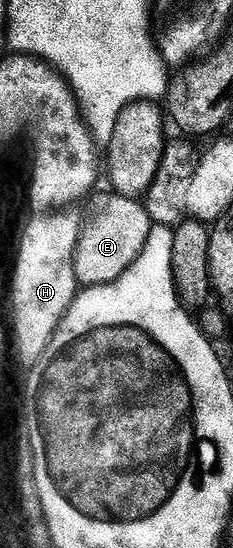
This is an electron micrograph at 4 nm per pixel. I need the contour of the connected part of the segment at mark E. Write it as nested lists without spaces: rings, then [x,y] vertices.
[[[113,195],[104,209],[93,218],[88,229],[81,233],[75,249],[76,278],[81,285],[112,284],[142,254],[152,233],[153,222],[139,199]]]

